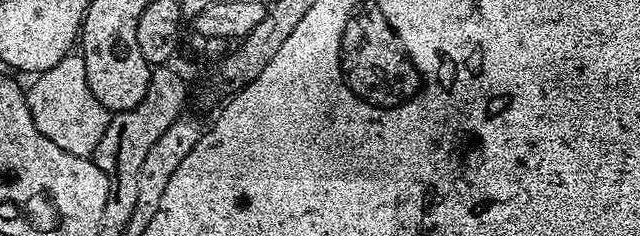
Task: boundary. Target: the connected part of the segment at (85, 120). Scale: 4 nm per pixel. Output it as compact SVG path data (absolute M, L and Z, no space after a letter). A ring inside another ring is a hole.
M83 55L64 56L58 66L39 73L33 80L36 81L33 82L32 89L29 87L26 92L28 104L33 108L37 121L42 122L46 138L70 154L91 157L106 130L110 113L102 106L102 102L98 102L98 98L94 98L90 90Z

